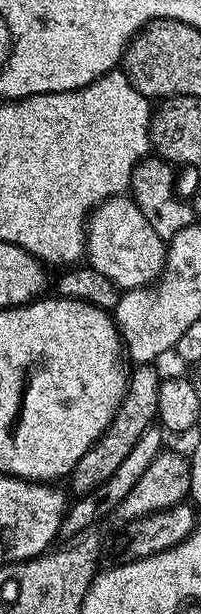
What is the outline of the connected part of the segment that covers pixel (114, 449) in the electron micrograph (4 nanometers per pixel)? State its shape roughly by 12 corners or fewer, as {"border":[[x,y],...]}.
{"border":[[131,370],[108,429],[72,468],[73,494],[106,483],[157,420],[162,373]]}

